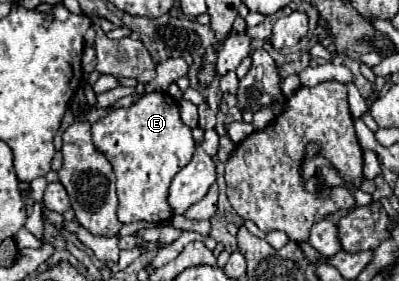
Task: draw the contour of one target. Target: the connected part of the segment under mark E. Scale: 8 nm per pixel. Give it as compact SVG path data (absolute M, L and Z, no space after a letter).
M151 92L129 108L111 108L105 118L91 126L91 136L95 148L105 154L117 176L119 222L157 224L171 220L173 208L167 202L169 182L177 170L189 164L189 158L193 158L195 152L191 128L183 124L177 100L167 92Z

